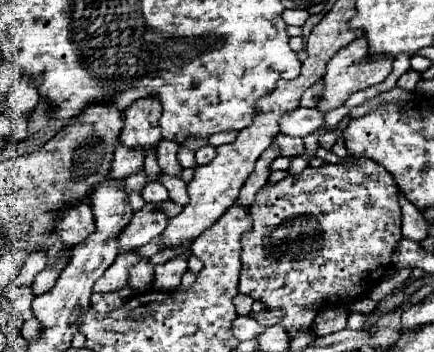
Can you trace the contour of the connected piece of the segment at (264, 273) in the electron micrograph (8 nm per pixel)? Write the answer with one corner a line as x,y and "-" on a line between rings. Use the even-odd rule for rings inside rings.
362,162
362,164
324,164
320,168
304,168
304,172
296,174
296,176
286,176
282,182
274,184
274,186
264,186
252,206
252,228
248,230
246,236
242,236
242,274
240,274
240,292
248,294
254,300
264,302
266,308
282,308
284,310
284,318
280,324
284,324
288,328
288,334
294,336
298,330
302,328
310,328
316,314
328,306
350,306
350,302
358,296
362,296
364,292
370,292
380,280
382,276
388,272
390,268
390,256
396,250
398,242
402,240
402,232
400,232
400,224
402,224
402,214
400,214
400,202
398,202
400,190
394,182
394,178
390,178
390,174
386,174
386,170
382,170
382,166
378,166
376,162

